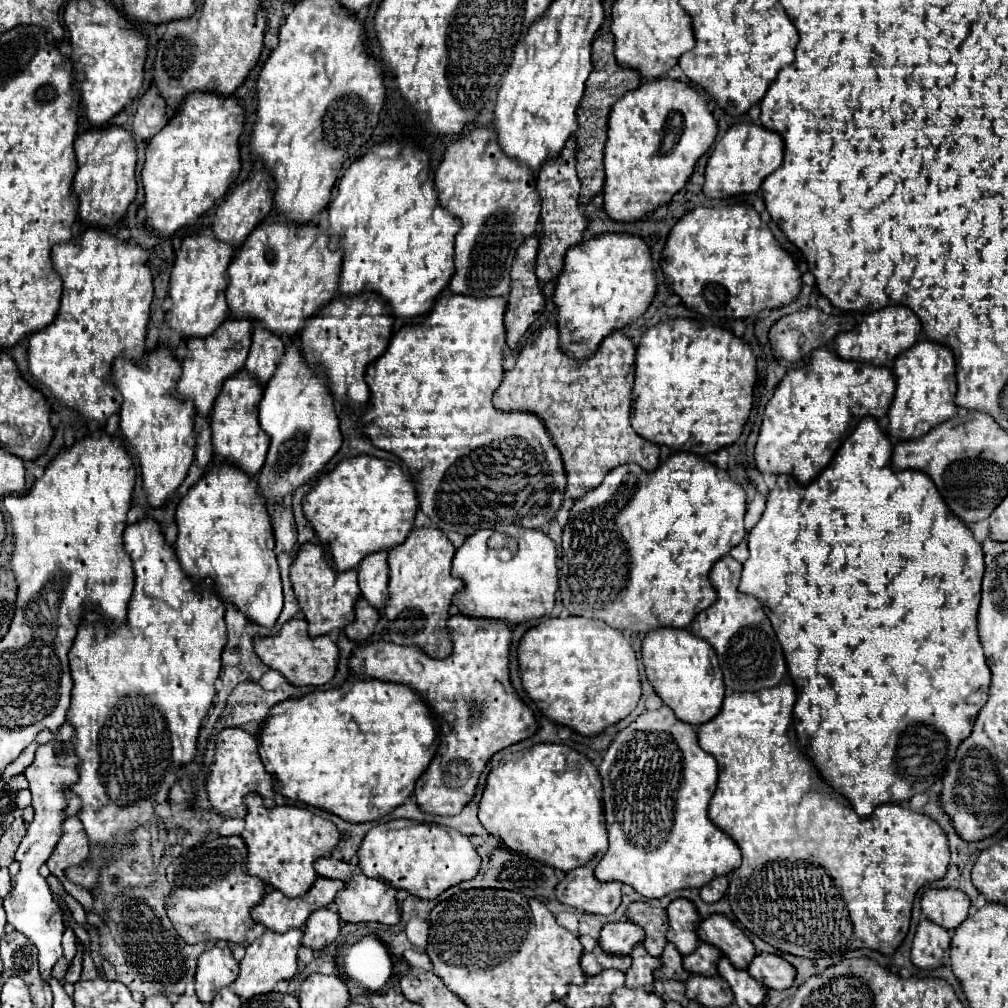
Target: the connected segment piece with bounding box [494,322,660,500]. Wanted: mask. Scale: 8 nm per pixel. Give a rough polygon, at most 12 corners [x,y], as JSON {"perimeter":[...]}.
{"perimeter":[[556,324],[526,340],[494,408],[538,416],[566,498],[616,466],[652,472],[630,426],[636,348],[612,332],[588,360]]}

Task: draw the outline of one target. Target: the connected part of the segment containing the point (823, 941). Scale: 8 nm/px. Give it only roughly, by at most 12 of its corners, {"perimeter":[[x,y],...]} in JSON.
{"perimeter":[[796,690],[698,730],[728,900],[800,958],[892,956],[946,834],[858,818],[798,750]]}

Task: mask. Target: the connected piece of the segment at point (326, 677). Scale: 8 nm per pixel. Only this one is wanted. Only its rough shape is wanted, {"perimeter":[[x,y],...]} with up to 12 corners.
{"perimeter":[[306,620],[256,636],[254,652],[292,686],[334,678],[338,648]]}

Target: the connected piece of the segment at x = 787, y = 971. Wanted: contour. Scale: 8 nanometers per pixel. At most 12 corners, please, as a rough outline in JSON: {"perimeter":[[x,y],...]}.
{"perimeter":[[758,954],[748,972],[770,990],[794,986],[796,970],[776,954]]}

